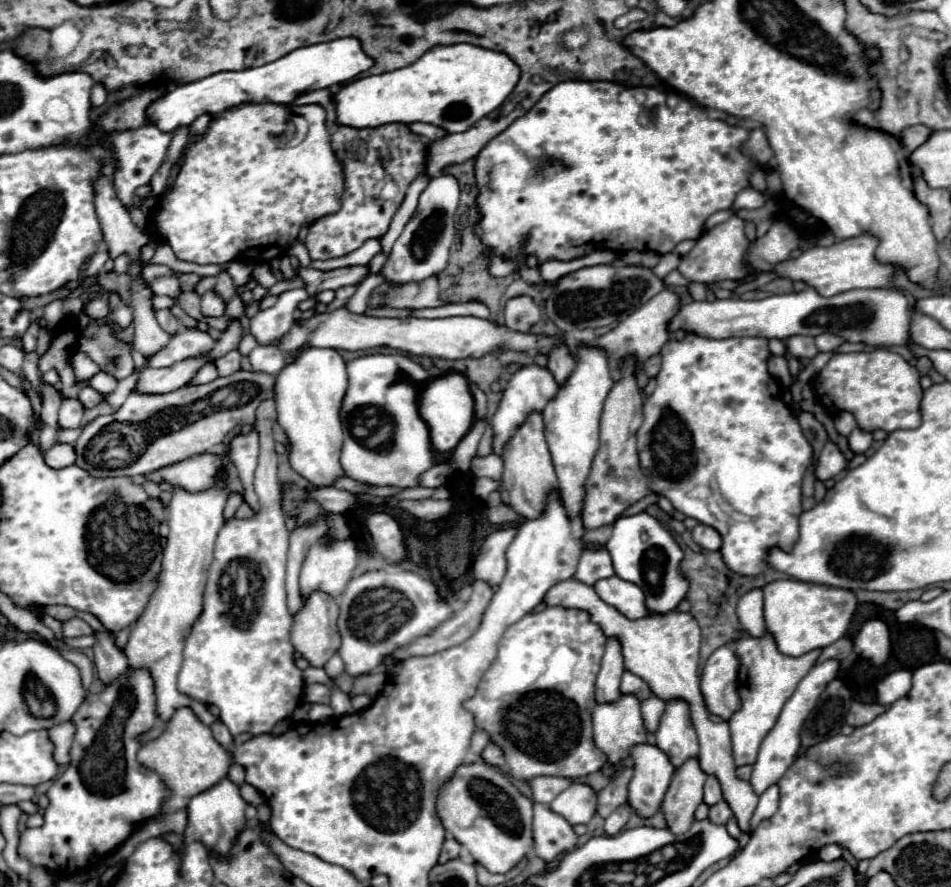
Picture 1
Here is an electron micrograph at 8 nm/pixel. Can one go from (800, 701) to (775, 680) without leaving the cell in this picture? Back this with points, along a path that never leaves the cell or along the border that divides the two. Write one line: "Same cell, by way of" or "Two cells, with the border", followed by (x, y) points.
Two cells, with the border (753, 765), (757, 761), (757, 756), (765, 736), (777, 723), (783, 706), (793, 696), (799, 682), (807, 676), (809, 670), (814, 668), (815, 665)

